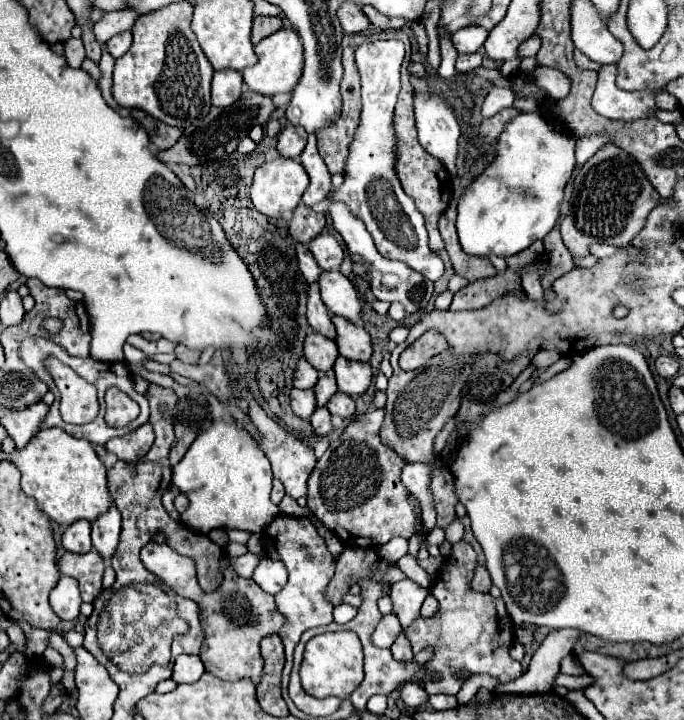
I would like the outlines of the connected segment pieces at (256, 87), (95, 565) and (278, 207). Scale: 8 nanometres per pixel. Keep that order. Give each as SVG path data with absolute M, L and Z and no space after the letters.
M279 29L267 39L263 39L259 45L255 45L255 53L259 61L241 71L245 85L261 95L277 95L293 91L303 73L303 43L299 33L295 29Z
M89 551L89 555L65 553L57 561L57 567L61 575L73 577L79 583L81 597L85 603L93 603L95 597L101 593L101 579L103 579L105 565L95 551Z
M277 157L277 159L265 161L261 167L257 167L253 185L251 185L251 201L259 213L273 219L281 218L290 222L293 217L293 209L301 203L301 195L305 193L307 185L309 185L309 175L303 171L303 167L297 159Z

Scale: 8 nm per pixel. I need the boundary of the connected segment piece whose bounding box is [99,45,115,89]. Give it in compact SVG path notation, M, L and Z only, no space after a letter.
M103 45L103 57L101 57L101 61L99 61L99 69L101 69L99 89L105 89L107 85L111 85L111 71L113 71L113 63L115 63L115 59L105 51L105 45Z

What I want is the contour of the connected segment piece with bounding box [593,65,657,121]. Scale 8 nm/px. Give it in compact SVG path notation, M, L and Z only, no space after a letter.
M603 65L599 71L597 87L593 93L593 109L607 119L623 119L633 121L641 117L651 117L655 109L655 93L657 91L623 91L615 85L617 69L615 65Z

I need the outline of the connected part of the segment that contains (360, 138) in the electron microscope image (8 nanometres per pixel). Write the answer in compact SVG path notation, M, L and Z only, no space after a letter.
M397 39L363 43L355 51L355 61L361 71L361 115L355 137L345 159L343 183L335 189L333 199L345 203L351 213L361 219L375 239L375 247L387 259L397 259L415 267L431 281L443 275L443 261L427 245L427 231L423 215L417 211L413 199L403 191L397 173L397 135L393 129L393 109L399 95L399 69L405 57L405 47Z

